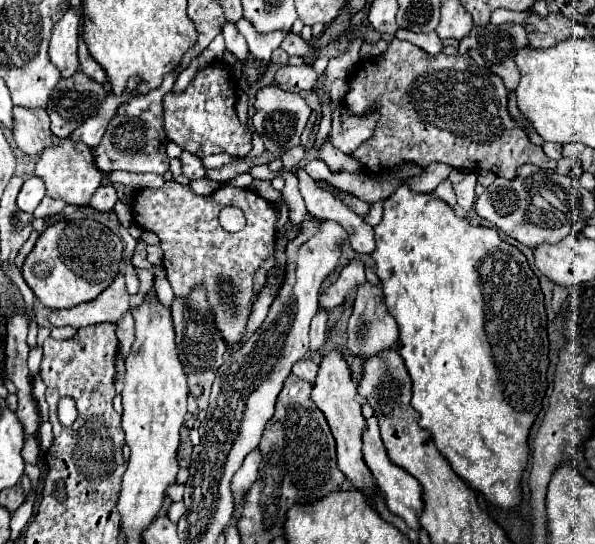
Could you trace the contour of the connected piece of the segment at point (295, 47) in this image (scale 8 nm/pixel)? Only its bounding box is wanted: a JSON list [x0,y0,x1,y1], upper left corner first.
[281,34,319,56]

